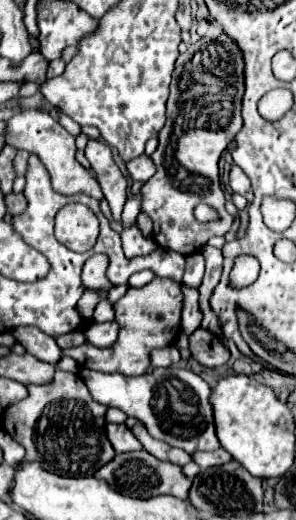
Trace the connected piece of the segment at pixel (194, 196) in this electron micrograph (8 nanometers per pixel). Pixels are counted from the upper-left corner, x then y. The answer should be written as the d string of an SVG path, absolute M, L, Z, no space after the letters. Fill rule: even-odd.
M222 35L218 39L202 37L200 41L192 43L180 57L176 59L176 67L172 73L170 83L170 97L168 97L168 111L166 111L166 125L160 131L160 143L158 149L150 155L156 173L142 185L142 207L140 211L146 213L154 223L154 241L164 247L178 251L182 255L190 255L192 251L200 251L210 237L224 237L228 229L232 227L234 217L224 209L226 197L220 189L220 175L218 175L218 161L222 151L228 147L228 143L236 137L236 133L242 127L242 95L244 95L244 59L238 43L232 41L232 37ZM176 161L186 171L176 171ZM198 203L208 203L220 213L220 221L214 223L198 223L194 219L194 207Z

